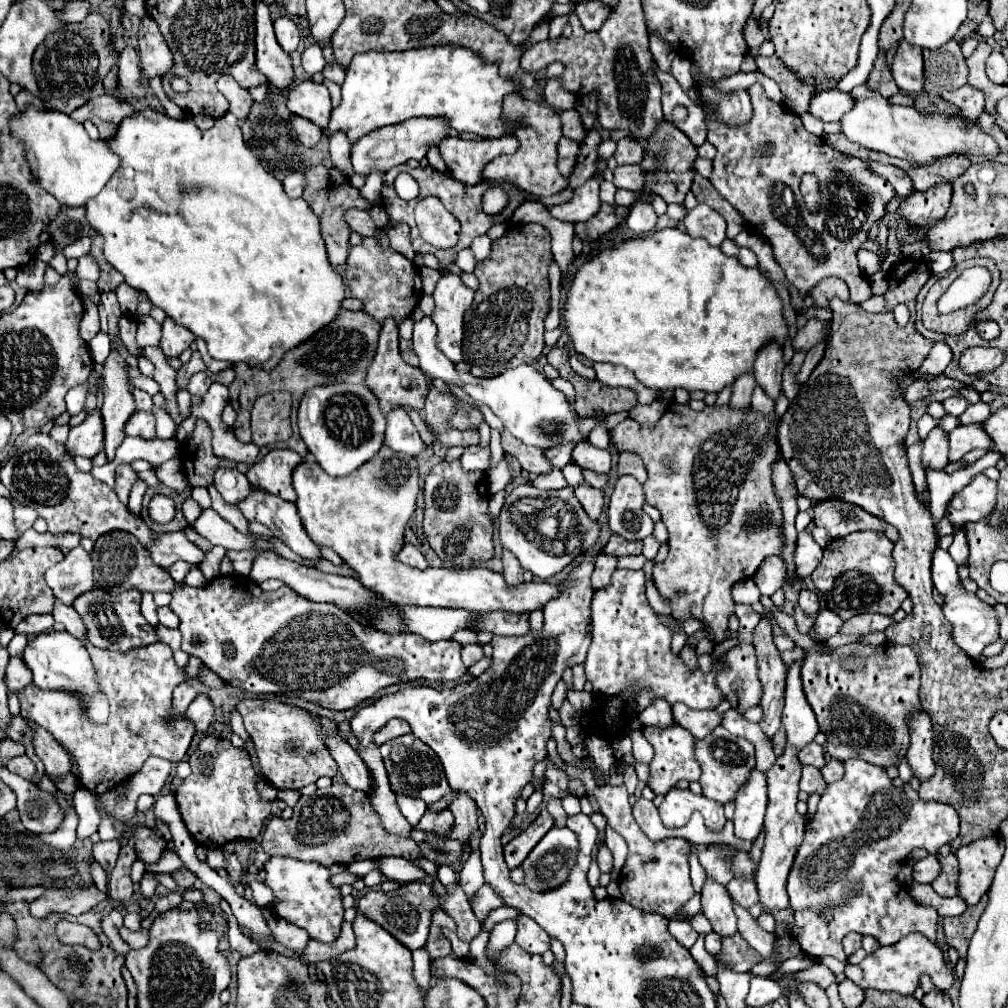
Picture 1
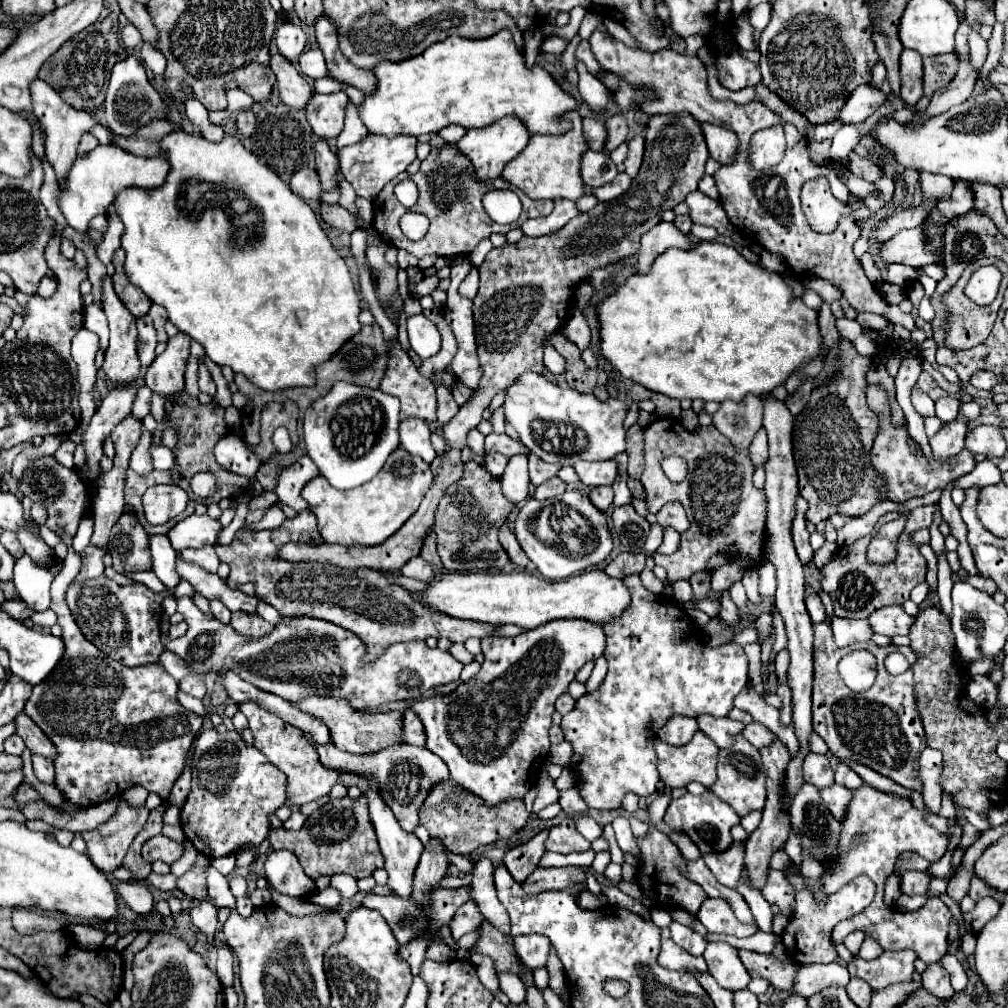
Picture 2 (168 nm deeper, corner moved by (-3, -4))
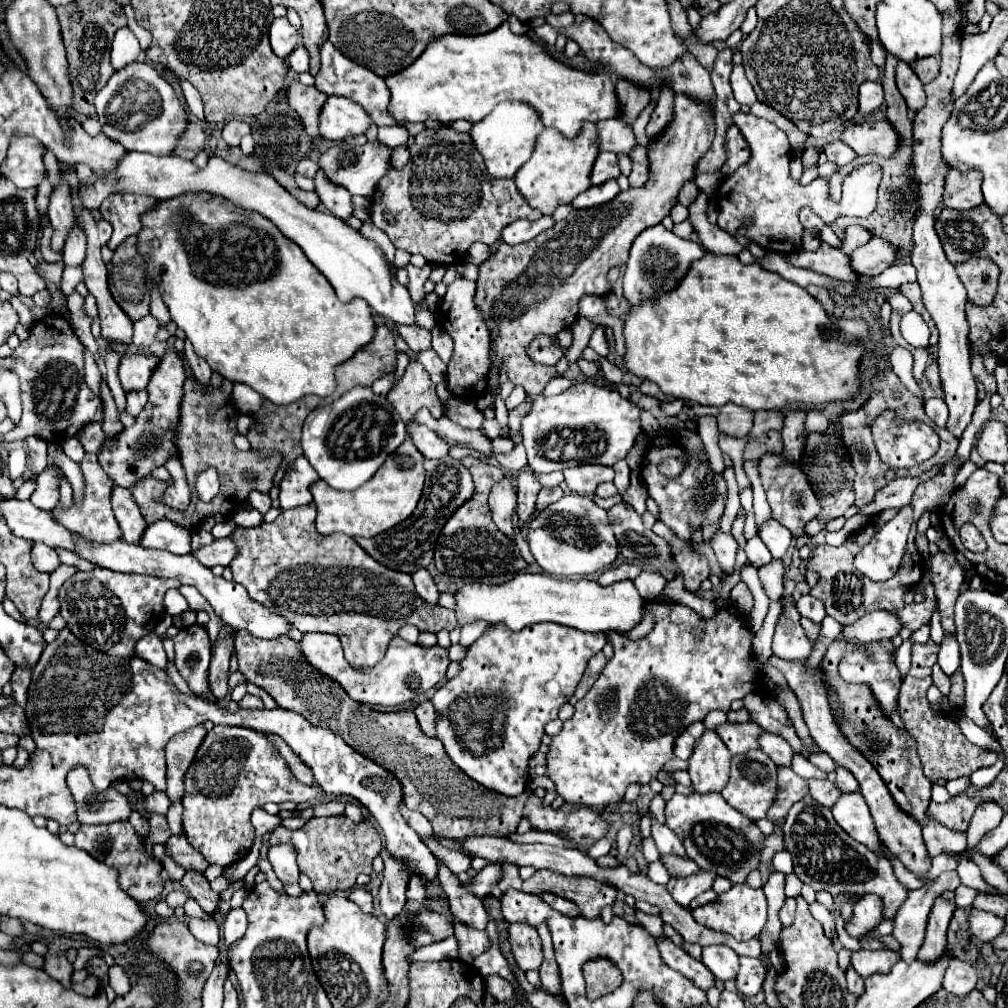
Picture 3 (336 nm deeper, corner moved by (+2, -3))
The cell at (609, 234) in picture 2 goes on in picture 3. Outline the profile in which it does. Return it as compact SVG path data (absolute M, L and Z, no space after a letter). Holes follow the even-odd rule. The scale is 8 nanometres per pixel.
M676 95L670 123L646 145L650 173L642 187L620 191L610 203L598 207L574 209L550 231L528 243L500 243L498 251L478 267L474 297L490 331L492 367L500 373L506 371L508 379L514 385L522 385L530 395L542 393L546 383L558 371L566 373L569 370L570 363L565 356L554 366L534 363L528 357L530 341L540 333L556 335L570 327L578 317L578 299L582 295L604 295L610 291L606 273L628 261L628 251L640 231L658 225L670 213L684 183L694 181L696 165L710 149L712 139L712 111L686 95Z

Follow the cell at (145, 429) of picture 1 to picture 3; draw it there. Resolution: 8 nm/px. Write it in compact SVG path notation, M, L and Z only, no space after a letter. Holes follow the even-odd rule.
M102 381L102 401L104 401L104 433L108 439L120 435L120 431L124 431L124 425L120 423L120 415L118 415L118 409L114 405L114 399L112 399L112 393L106 385L106 381Z

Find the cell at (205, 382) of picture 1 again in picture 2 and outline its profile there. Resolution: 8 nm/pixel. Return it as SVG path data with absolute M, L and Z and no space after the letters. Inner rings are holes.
M199 358L199 390L209 396L215 396L215 382L213 382L203 358Z

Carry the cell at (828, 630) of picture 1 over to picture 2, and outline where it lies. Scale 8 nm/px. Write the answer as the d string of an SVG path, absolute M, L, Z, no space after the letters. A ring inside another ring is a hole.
M833 618L831 628L835 634L835 642L839 646L851 646L855 642L869 642L875 634L869 620L847 620L847 618Z

